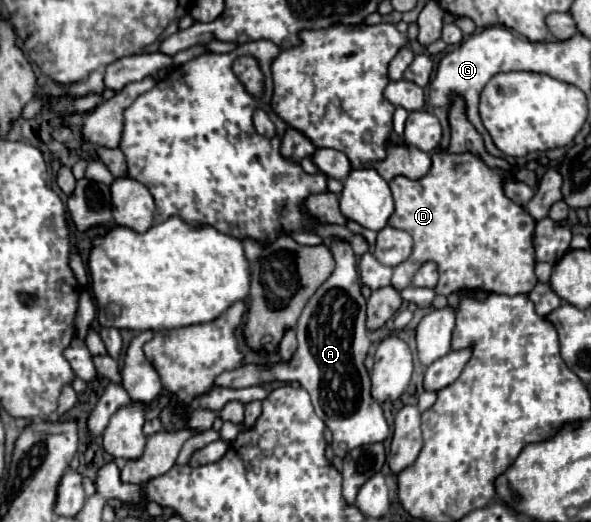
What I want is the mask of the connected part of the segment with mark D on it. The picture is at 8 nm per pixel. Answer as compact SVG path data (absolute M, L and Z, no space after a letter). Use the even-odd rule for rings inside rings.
M435 152L431 154L431 170L423 178L409 180L405 176L397 176L389 182L395 198L395 212L389 218L389 226L407 230L415 240L413 252L405 262L421 264L421 260L429 260L439 266L437 294L449 296L459 290L487 290L495 294L515 296L529 294L529 290L533 290L533 286L537 284L533 254L533 232L537 222L523 206L517 206L505 196L505 176L505 170L485 166L485 162L477 158L477 154Z

